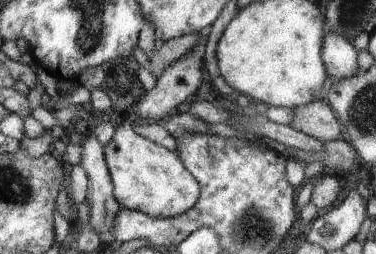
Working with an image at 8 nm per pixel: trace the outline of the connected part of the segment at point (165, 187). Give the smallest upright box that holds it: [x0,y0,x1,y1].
[103,117,200,219]

